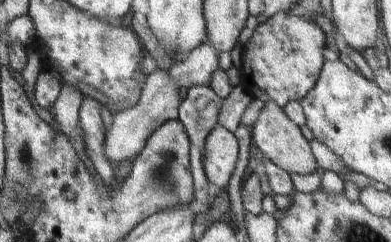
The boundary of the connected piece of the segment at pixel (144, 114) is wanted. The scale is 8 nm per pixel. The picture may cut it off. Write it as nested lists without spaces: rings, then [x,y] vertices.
[[[203,43],[195,49],[191,49],[189,53],[185,53],[183,59],[179,63],[173,63],[167,71],[155,69],[153,73],[149,73],[147,79],[145,79],[145,85],[141,89],[141,97],[139,97],[137,105],[133,109],[127,109],[127,111],[113,115],[113,123],[111,123],[109,131],[105,131],[103,155],[107,157],[107,161],[119,163],[119,161],[125,161],[125,159],[129,159],[129,161],[135,159],[139,155],[139,151],[145,147],[151,133],[155,133],[167,121],[177,121],[179,119],[177,107],[181,105],[179,89],[181,87],[189,89],[193,85],[209,87],[211,73],[219,69],[215,55],[217,55],[217,51],[209,43]]]

